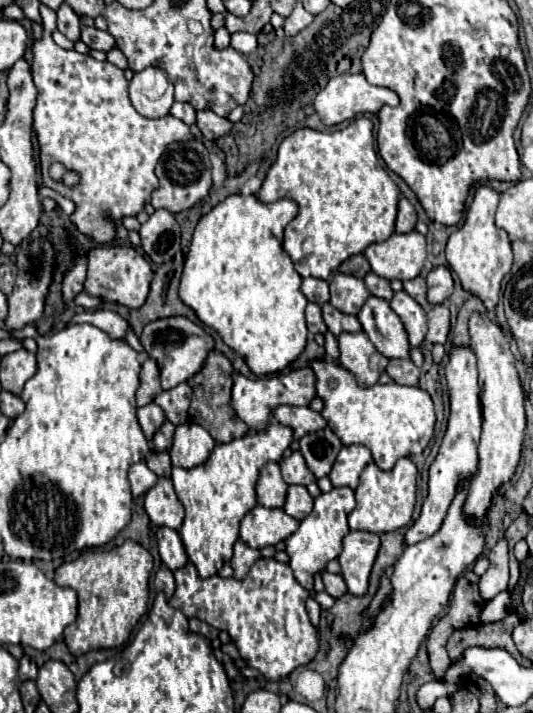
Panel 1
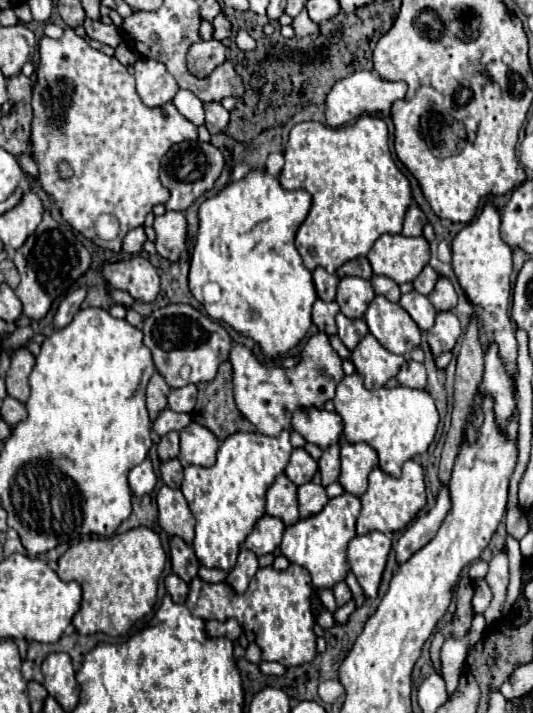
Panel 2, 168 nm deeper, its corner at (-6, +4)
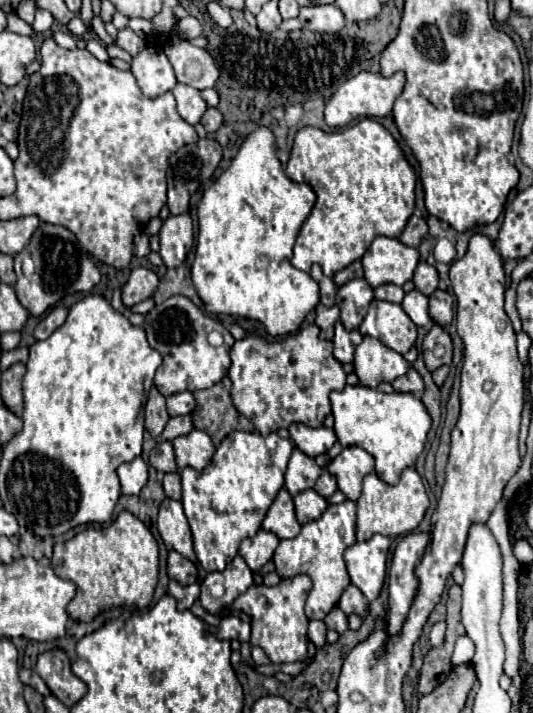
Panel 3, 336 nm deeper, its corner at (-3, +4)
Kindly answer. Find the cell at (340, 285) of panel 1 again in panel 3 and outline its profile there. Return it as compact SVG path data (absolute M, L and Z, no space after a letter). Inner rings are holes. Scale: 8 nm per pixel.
M355 278L339 286L335 302L341 310L341 322L347 330L359 328L371 300L373 300L373 288L363 278Z

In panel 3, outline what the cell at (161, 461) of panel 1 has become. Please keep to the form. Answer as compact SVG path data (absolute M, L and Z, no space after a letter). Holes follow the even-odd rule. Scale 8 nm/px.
M167 472L163 478L163 490L169 498L179 500L181 498L181 476L177 472Z

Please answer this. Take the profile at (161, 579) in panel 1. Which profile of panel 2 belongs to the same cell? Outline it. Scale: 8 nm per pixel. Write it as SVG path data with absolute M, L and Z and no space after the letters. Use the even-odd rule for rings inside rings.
M170 574L164 584L166 584L166 590L168 590L168 594L172 596L172 600L176 604L184 604L186 602L186 596L190 592L190 586L184 580L180 580L176 574Z

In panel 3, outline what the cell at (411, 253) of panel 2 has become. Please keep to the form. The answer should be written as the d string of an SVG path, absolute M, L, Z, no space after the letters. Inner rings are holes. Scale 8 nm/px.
M377 236L365 256L361 258L365 268L365 280L375 288L379 284L403 286L413 278L419 264L419 250L405 246L397 238Z

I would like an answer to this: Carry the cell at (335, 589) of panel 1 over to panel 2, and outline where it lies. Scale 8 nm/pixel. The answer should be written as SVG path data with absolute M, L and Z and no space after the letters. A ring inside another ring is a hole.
M338 582L338 584L334 586L334 596L336 596L338 606L344 606L346 602L352 600L352 592L350 592L350 588L346 586L346 582Z

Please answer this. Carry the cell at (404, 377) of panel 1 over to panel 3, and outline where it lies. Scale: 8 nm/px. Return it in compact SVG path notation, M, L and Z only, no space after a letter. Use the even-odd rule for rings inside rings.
M413 366L407 370L407 374L403 374L401 378L395 378L391 384L397 392L409 392L409 394L417 394L417 396L423 392L423 378L419 376L419 372Z

